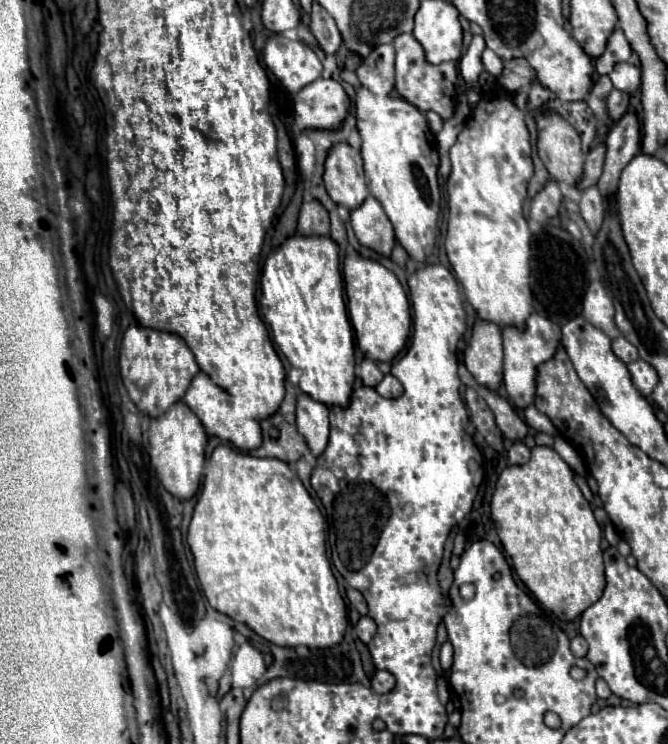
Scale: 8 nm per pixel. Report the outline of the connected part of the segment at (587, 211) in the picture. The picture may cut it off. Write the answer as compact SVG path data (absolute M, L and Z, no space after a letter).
M588 187L582 191L582 201L580 201L580 213L590 227L590 231L596 235L604 223L604 203L602 195L598 193L596 187Z

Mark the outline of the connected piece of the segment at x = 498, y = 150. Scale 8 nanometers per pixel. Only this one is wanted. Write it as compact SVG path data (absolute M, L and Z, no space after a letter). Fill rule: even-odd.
M506 91L496 93L490 101L482 101L472 111L450 149L450 163L452 171L446 181L450 215L444 249L456 279L464 287L467 302L480 317L474 321L472 337L464 351L464 365L480 385L498 389L502 381L500 327L522 327L532 311L532 233L522 215L526 187L534 173L532 143L526 127L526 115L514 105Z

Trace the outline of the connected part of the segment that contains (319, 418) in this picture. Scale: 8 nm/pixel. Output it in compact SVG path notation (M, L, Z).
M302 393L296 407L296 425L312 455L320 457L328 445L328 407Z

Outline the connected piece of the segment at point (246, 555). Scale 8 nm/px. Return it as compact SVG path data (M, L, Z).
M218 445L212 455L210 461L204 469L204 483L198 495L198 501L194 505L194 513L192 513L192 521L188 527L188 547L194 555L194 567L196 567L196 575L200 579L200 585L204 589L204 595L208 599L208 603L220 611L226 613L228 617L246 623L250 629L254 629L260 637L264 637L266 641L280 645L280 647L296 647L296 645L306 645L306 647L318 647L318 649L326 649L330 645L340 643L340 639L344 637L344 629L348 625L346 621L346 603L338 591L338 583L336 577L330 569L328 557L326 557L326 520L318 505L314 503L314 499L310 497L310 493L306 491L306 487L302 485L302 481L298 479L298 475L290 469L288 463L280 461L280 459L270 459L270 457L254 457L242 451L236 451L228 445Z

